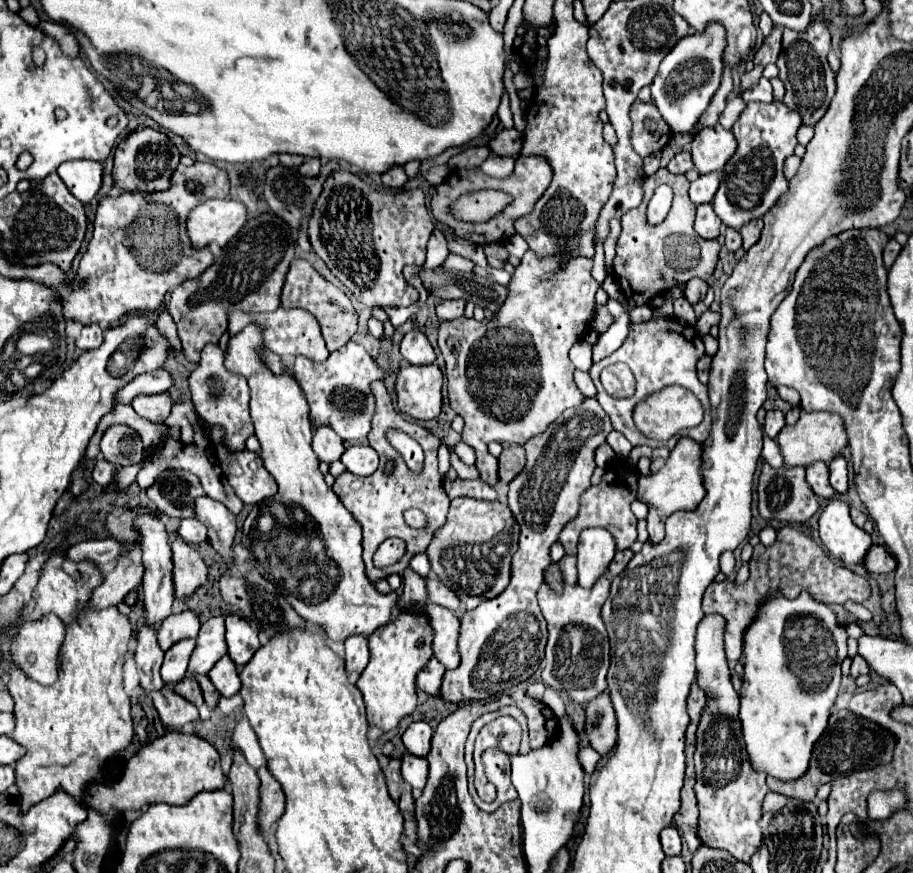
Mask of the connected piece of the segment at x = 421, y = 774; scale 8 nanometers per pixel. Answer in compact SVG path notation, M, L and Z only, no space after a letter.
M402 754L402 778L412 786L412 788L424 788L426 778L428 778L428 762L426 758L412 756L412 754Z

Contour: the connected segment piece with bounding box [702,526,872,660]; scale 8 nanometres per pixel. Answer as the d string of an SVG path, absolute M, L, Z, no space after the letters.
M784 526L778 530L778 538L772 544L772 548L764 548L762 544L754 548L754 556L750 560L750 578L742 586L742 590L736 590L732 582L720 582L718 586L714 582L704 592L702 610L706 614L714 612L726 618L726 632L724 632L726 658L738 660L744 650L744 634L748 626L754 622L760 604L764 604L764 600L774 596L776 592L784 594L786 598L796 598L800 596L802 590L822 604L842 604L846 600L864 602L870 598L872 592L864 576L852 572L846 566L832 564L826 552L812 538L808 538L804 532L798 532L792 526Z

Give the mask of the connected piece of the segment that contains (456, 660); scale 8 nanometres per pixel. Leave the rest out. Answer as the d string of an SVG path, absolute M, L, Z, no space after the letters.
M426 602L424 614L428 616L430 628L434 630L434 640L432 640L434 656L446 668L456 668L460 664L460 654L456 648L460 620L448 608L442 608L442 606L432 604L432 602Z

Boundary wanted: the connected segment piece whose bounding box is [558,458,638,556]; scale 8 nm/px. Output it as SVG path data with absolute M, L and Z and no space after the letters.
M624 458L612 462L606 468L606 474L602 476L600 484L590 486L580 496L580 510L578 510L576 518L570 520L560 532L558 542L564 546L566 556L576 554L576 544L578 544L580 532L586 530L586 528L592 528L592 526L606 528L616 540L616 550L628 550L636 542L636 516L630 510L630 504L636 498L638 498L638 472L636 472L636 468L630 462L626 462Z

